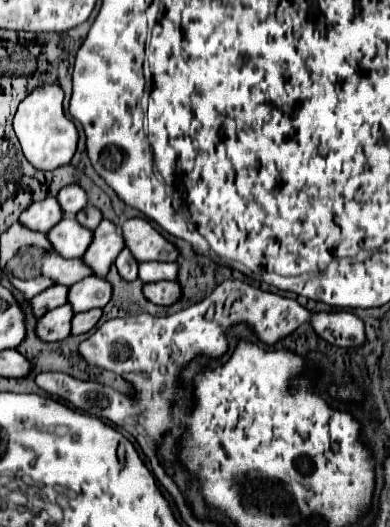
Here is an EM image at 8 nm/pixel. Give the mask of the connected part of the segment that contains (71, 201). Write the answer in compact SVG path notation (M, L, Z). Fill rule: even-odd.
M68 185L68 187L64 187L60 193L58 193L58 203L60 203L60 209L62 209L62 213L66 215L66 217L70 217L70 215L76 215L80 209L84 209L86 207L86 193L84 193L84 189L82 187L78 187L78 185Z

